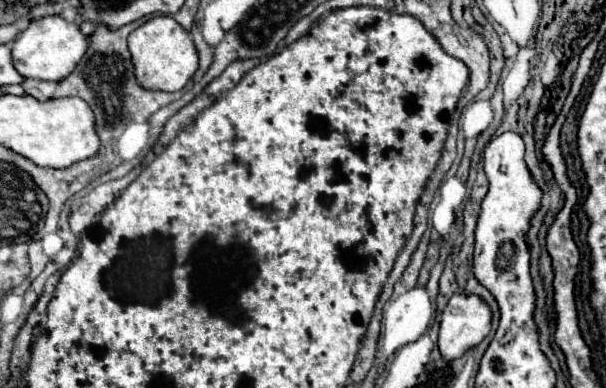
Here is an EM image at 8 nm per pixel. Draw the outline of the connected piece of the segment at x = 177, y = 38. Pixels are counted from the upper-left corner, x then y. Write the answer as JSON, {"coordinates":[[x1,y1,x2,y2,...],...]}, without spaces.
{"coordinates":[[155,16,129,34,129,52,135,64,135,76,147,90,181,90,197,72,199,58,191,34,171,16]]}

